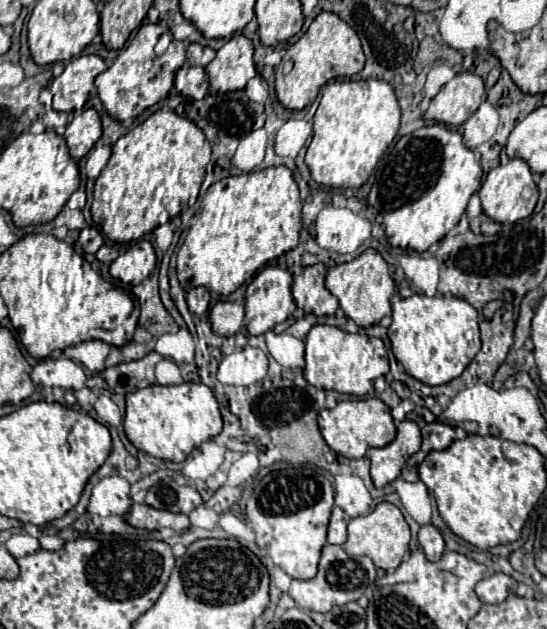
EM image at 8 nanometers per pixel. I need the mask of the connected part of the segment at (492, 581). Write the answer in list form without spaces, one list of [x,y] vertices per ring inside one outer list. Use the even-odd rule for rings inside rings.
[[[494,573],[476,585],[476,595],[482,603],[502,603],[516,591],[516,581],[510,575]]]

